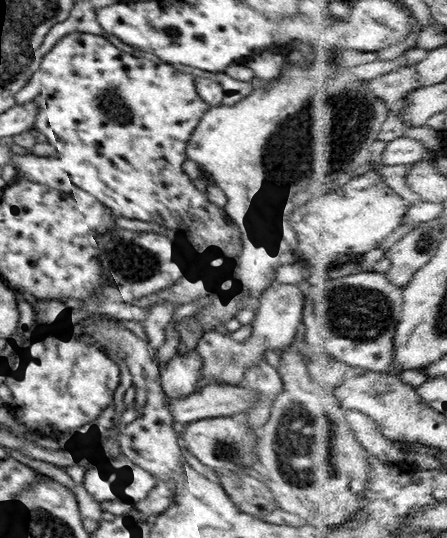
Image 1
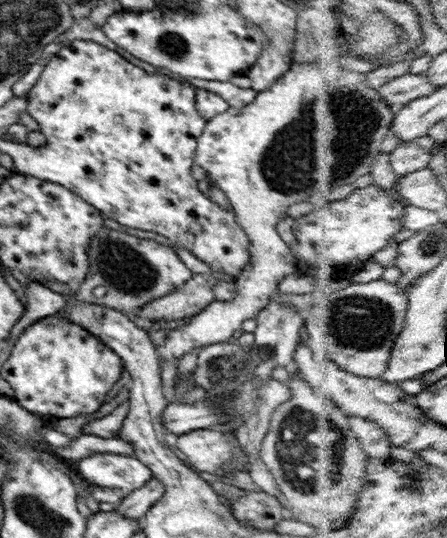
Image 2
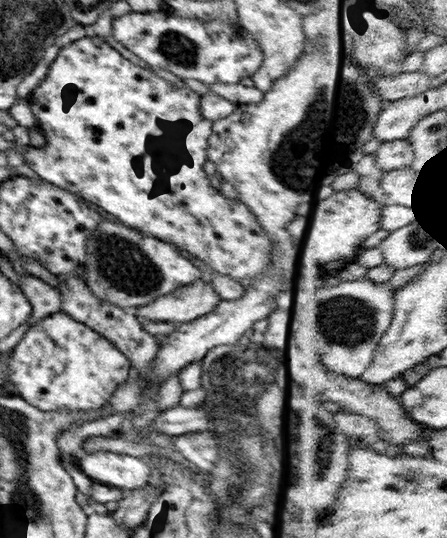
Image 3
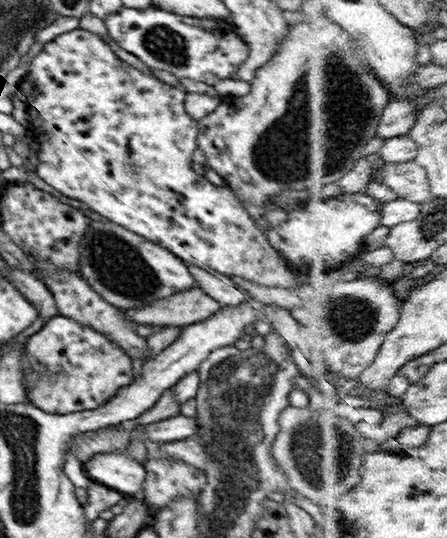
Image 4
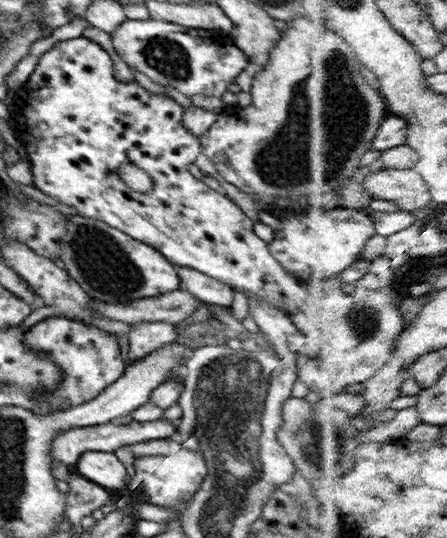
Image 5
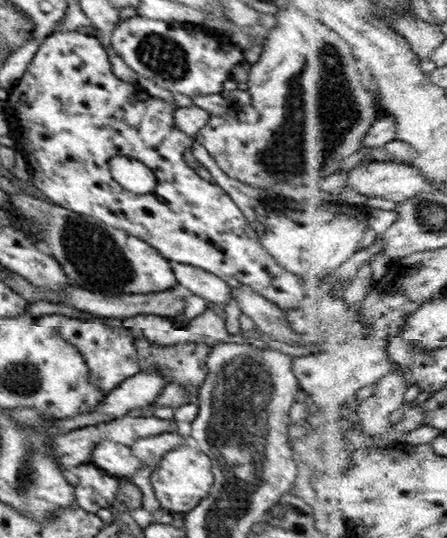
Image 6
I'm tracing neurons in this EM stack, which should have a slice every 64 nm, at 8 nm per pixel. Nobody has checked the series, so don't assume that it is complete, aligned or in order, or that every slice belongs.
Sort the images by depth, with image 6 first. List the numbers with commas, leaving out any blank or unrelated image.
6, 5, 4, 3, 2, 1

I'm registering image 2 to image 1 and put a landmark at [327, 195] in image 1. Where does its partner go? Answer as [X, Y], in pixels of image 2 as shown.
[330, 204]

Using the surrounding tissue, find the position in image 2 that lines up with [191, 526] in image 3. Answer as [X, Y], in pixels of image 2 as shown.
[186, 525]

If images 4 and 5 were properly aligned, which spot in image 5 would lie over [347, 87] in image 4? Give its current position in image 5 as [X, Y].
[347, 96]

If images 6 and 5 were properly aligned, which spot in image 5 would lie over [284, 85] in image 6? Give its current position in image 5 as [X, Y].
[289, 89]

